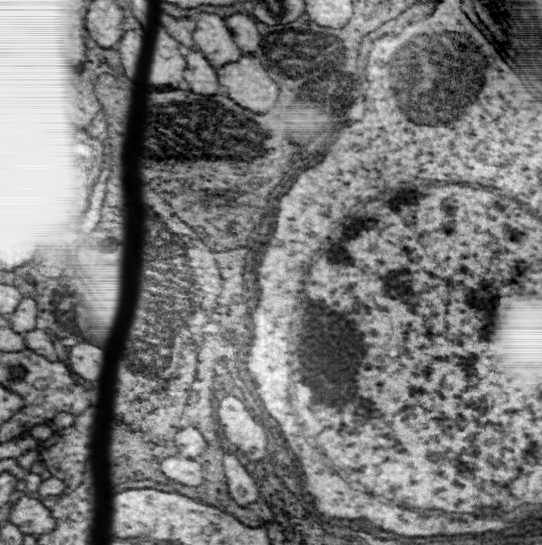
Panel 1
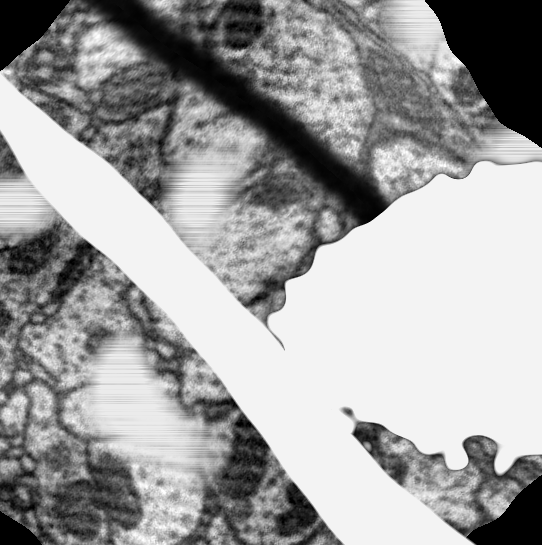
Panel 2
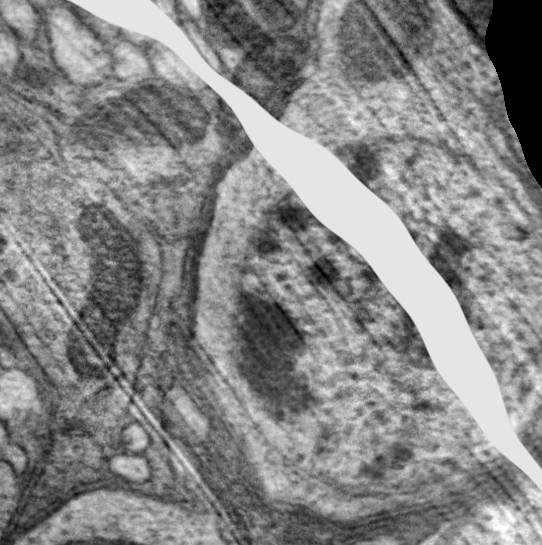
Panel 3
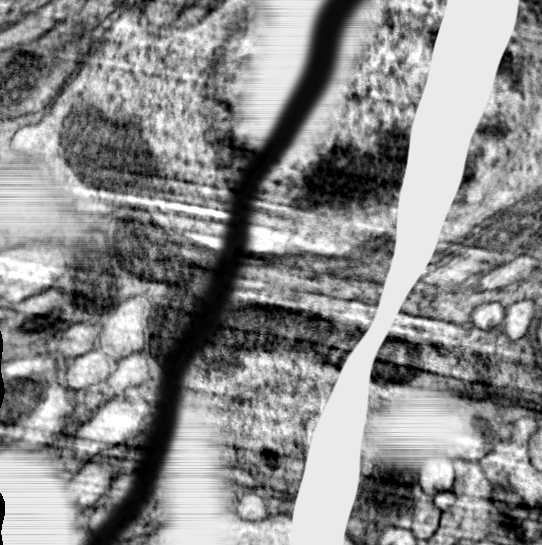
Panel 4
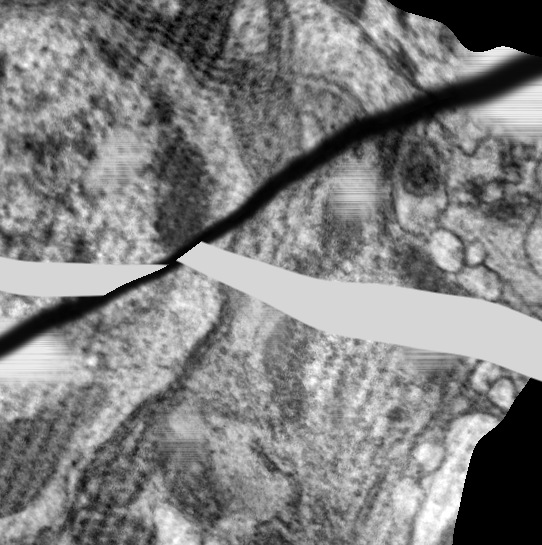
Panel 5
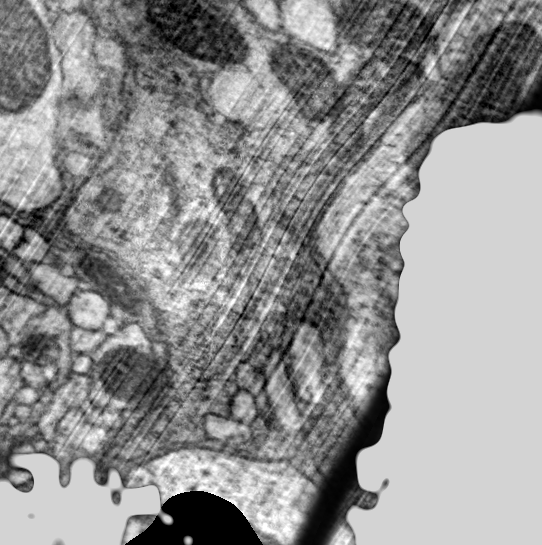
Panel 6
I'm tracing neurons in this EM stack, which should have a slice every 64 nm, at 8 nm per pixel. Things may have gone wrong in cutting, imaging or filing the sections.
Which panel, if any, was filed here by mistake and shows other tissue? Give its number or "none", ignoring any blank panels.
2

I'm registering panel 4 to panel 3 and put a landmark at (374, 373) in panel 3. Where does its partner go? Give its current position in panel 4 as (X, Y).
(363, 69)

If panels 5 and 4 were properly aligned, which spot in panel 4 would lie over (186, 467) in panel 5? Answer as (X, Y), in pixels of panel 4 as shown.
(178, 312)

